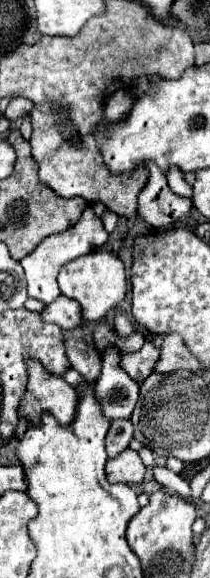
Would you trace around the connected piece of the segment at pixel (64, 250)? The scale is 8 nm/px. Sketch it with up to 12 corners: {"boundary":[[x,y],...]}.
{"boundary":[[101,219],[81,221],[43,239],[20,261],[29,297],[61,295],[59,269],[99,251],[107,241]]}

